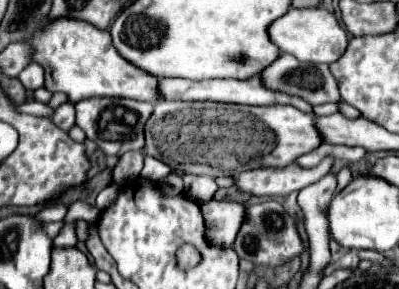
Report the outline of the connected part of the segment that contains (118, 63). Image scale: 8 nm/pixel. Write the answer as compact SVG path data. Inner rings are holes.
M57 19L53 23L45 23L29 43L35 47L33 61L45 69L45 87L53 93L67 93L69 103L77 103L85 97L125 97L151 103L161 101L161 95L157 95L159 79L147 71L141 71L139 67L133 67L133 63L127 59L121 59L113 47L109 31L101 31L91 23Z

